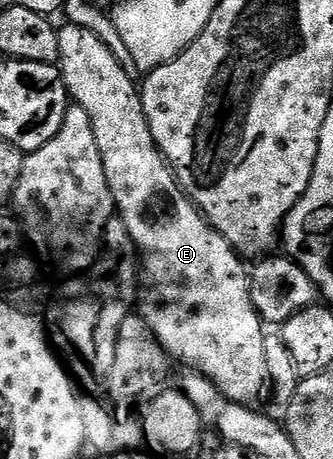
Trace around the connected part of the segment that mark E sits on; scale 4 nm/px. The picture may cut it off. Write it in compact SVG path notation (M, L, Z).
M64 24L59 27L60 32L60 61L58 63L60 72L64 76L64 83L68 89L71 101L77 106L86 108L90 116L90 124L94 124L94 134L98 136L98 148L102 152L102 160L106 168L106 178L110 184L110 192L114 196L115 204L118 207L118 216L123 219L126 228L130 228L130 236L136 242L136 253L138 255L138 270L142 275L142 293L138 298L138 313L141 318L146 320L146 324L154 332L154 336L160 342L160 347L166 351L169 359L181 362L188 366L189 371L204 375L218 389L221 394L230 402L243 402L245 404L255 403L255 398L263 392L264 386L269 385L268 376L268 347L269 343L264 342L264 327L266 322L261 318L260 311L256 309L256 299L254 297L253 279L250 277L250 270L244 267L245 259L239 250L232 245L221 230L217 230L215 225L202 213L201 207L195 201L192 202L186 195L180 191L180 186L176 183L177 175L163 151L160 150L152 132L150 124L144 115L142 100L140 99L140 90L132 81L133 75L127 74L122 68L122 64L114 56L108 45L100 39L94 32L87 30L82 26L73 26Z

